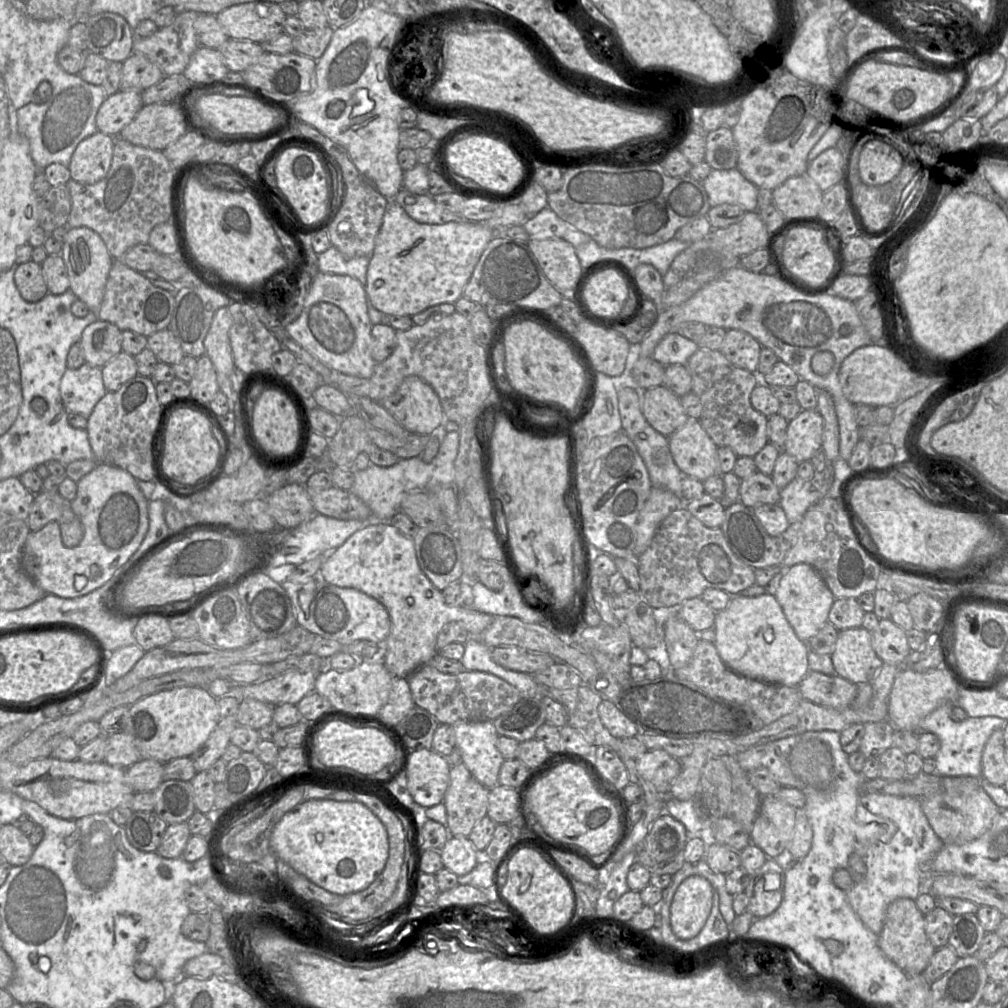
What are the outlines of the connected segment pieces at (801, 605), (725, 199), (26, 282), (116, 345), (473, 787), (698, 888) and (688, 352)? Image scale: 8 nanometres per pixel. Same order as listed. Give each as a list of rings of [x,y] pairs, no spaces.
[[[799,563],[784,570],[775,597],[787,621],[802,642],[807,642],[828,622],[828,614],[835,600],[820,574],[806,563]]]
[[[737,168],[711,170],[702,185],[707,193],[710,207],[731,204],[739,206],[746,213],[758,211],[758,188]]]
[[[32,260],[17,266],[14,281],[22,298],[27,302],[38,302],[48,293],[42,266]]]
[[[97,320],[83,330],[80,344],[86,363],[102,368],[122,351],[122,331],[110,322]]]
[[[461,762],[450,769],[449,785],[443,803],[447,811],[447,825],[451,836],[468,837],[474,826],[487,815],[490,789],[479,783]]]
[[[691,875],[675,891],[670,907],[673,933],[681,940],[697,936],[713,905],[713,886],[703,876]]]
[[[676,332],[668,333],[655,347],[652,357],[664,366],[686,364],[698,351],[698,345]]]

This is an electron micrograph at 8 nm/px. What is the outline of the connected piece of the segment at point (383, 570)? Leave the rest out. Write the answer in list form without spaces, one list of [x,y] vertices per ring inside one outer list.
[[[368,521],[344,544],[326,555],[320,573],[326,583],[342,588],[357,589],[385,606],[391,619],[391,632],[384,642],[384,665],[394,677],[408,679],[414,671],[428,664],[438,654],[437,637],[448,624],[456,622],[469,632],[470,637],[479,637],[495,620],[495,616],[479,612],[472,607],[448,606],[444,601],[442,591],[437,589],[421,570],[413,538],[400,533],[389,521]]]

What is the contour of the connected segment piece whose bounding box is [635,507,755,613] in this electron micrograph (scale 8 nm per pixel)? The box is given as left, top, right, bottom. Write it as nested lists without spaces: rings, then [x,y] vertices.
[[[685,507],[673,511],[662,521],[649,547],[635,560],[640,576],[640,597],[657,613],[675,611],[686,600],[701,597],[706,589],[719,589],[729,595],[737,595],[755,584],[753,569],[733,553],[721,528],[706,527]]]

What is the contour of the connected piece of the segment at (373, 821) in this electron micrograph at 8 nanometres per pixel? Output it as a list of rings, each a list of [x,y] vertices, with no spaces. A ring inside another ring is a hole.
[[[309,800],[300,804],[274,826],[270,847],[295,871],[339,895],[369,887],[384,870],[389,854],[384,824],[358,801]]]

